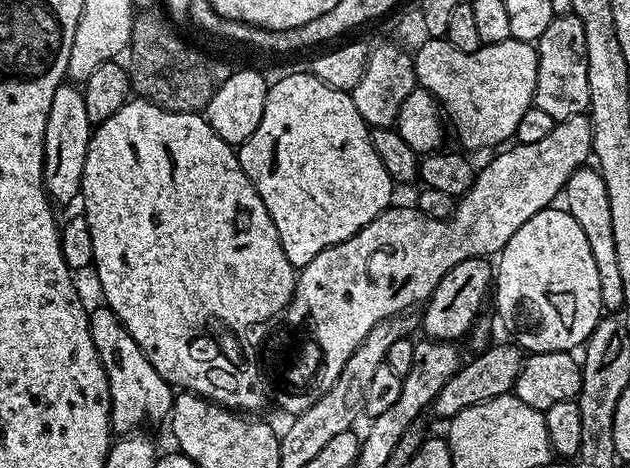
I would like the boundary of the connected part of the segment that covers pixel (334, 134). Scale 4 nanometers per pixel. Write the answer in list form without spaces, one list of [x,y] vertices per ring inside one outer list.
[[[310,70],[294,72],[291,76],[282,76],[275,84],[273,81],[267,87],[264,114],[260,118],[260,126],[256,126],[256,134],[252,134],[252,138],[248,138],[240,145],[237,154],[244,174],[254,183],[254,188],[260,194],[264,206],[268,206],[268,214],[272,214],[272,222],[276,222],[276,234],[280,234],[280,246],[284,246],[284,254],[290,265],[296,270],[300,270],[305,264],[312,262],[312,258],[316,258],[316,254],[320,254],[320,250],[328,250],[332,246],[352,238],[352,234],[356,234],[364,226],[368,226],[368,222],[372,222],[372,218],[376,218],[391,207],[393,201],[390,199],[394,196],[396,181],[377,156],[371,140],[371,129],[364,122],[364,118],[360,118],[360,110],[356,110],[353,95],[350,92],[341,92],[339,88],[328,86]]]

